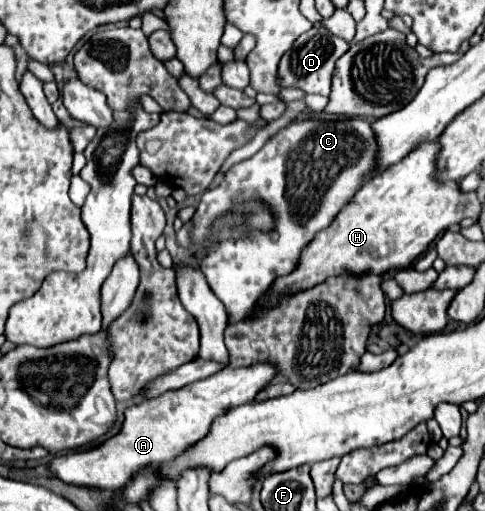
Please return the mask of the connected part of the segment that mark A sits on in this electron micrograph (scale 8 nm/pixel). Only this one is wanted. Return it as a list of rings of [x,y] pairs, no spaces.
[[[262,362],[262,364],[256,364],[256,366],[246,366],[242,370],[234,370],[234,368],[228,366],[228,368],[212,374],[210,378],[204,378],[202,382],[182,386],[182,390],[168,390],[166,394],[162,394],[158,398],[144,400],[142,404],[136,404],[136,406],[126,410],[126,422],[124,422],[120,434],[106,440],[98,448],[92,448],[92,450],[86,450],[86,452],[68,452],[68,454],[56,456],[50,462],[50,470],[52,470],[54,476],[58,476],[66,484],[76,484],[76,486],[84,486],[84,488],[100,488],[100,490],[114,492],[114,490],[122,488],[124,484],[128,484],[142,468],[162,464],[164,460],[172,460],[178,454],[186,452],[192,444],[196,444],[198,440],[202,440],[202,436],[206,436],[210,432],[210,426],[218,416],[226,414],[228,410],[232,410],[236,406],[252,402],[256,398],[256,394],[260,390],[264,390],[276,374],[278,374],[278,368],[270,362]]]

